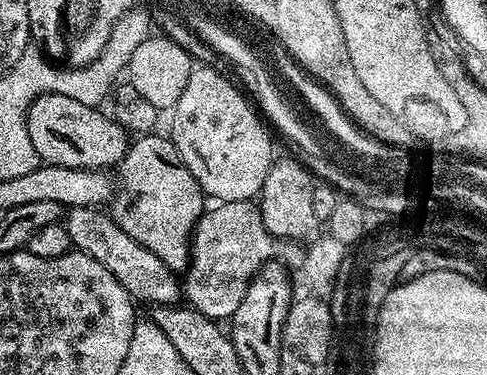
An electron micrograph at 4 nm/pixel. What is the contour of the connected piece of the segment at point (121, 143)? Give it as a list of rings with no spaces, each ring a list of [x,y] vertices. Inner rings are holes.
[[[45,93],[40,95],[26,113],[26,126],[28,139],[32,143],[35,154],[45,164],[59,165],[60,167],[76,167],[77,169],[105,169],[117,166],[118,162],[126,155],[128,148],[128,134],[113,116],[102,114],[101,108],[85,105],[76,99],[68,99],[68,95]]]

